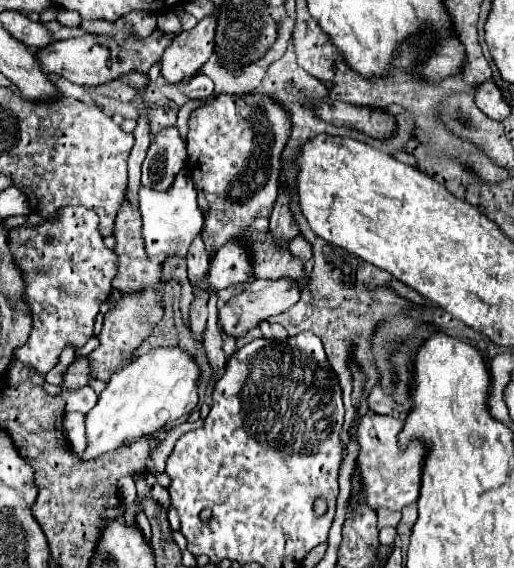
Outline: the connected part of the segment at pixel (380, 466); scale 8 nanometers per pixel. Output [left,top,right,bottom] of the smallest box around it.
[355,414,423,512]

